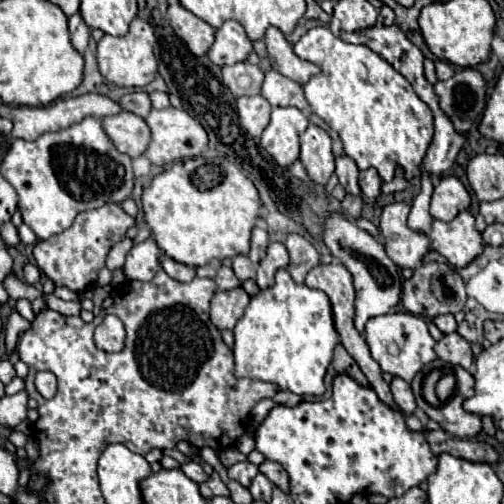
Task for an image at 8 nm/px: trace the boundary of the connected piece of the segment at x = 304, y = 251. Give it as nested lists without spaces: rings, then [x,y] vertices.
[[[287,235],[287,241],[285,241],[285,247],[291,255],[291,261],[287,265],[287,271],[291,273],[293,281],[295,283],[303,283],[305,281],[305,275],[319,265],[319,253],[317,249],[301,235]]]

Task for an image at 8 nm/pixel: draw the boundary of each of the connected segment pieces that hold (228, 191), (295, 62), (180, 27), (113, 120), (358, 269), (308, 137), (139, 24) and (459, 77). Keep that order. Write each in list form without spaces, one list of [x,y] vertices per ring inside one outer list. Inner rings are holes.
[[[189,159],[159,173],[143,191],[145,221],[159,249],[189,267],[213,259],[231,259],[249,253],[251,229],[259,219],[259,191],[245,173],[227,159]]]
[[[269,27],[265,33],[265,45],[267,45],[267,55],[271,61],[271,67],[285,75],[291,81],[297,81],[299,85],[305,85],[317,71],[321,71],[317,65],[299,59],[293,53],[293,47],[287,43],[281,31],[277,27]]]
[[[171,1],[167,9],[167,19],[173,31],[177,33],[177,37],[181,37],[187,43],[193,55],[207,53],[207,49],[213,43],[213,35],[215,35],[215,29],[209,23],[205,23],[203,19],[187,11],[179,1]]]
[[[119,111],[117,115],[103,117],[101,123],[117,151],[127,153],[129,157],[139,157],[145,153],[149,145],[149,127],[139,115]]]
[[[337,211],[333,215],[329,215],[329,219],[325,219],[325,223],[323,223],[323,241],[329,247],[331,255],[335,259],[339,259],[353,273],[355,291],[357,291],[355,327],[363,333],[365,331],[365,323],[371,317],[385,315],[391,307],[395,307],[399,303],[399,299],[401,299],[401,287],[403,287],[401,271],[387,257],[385,247],[373,235],[369,235],[363,229],[359,229],[353,221],[349,221],[347,217],[343,217]]]
[[[309,123],[309,127],[299,135],[301,143],[301,163],[313,183],[325,185],[335,171],[335,157],[331,153],[331,137],[325,129]]]
[[[135,17],[131,21],[127,35],[123,35],[123,37],[105,35],[97,43],[97,61],[99,61],[101,75],[117,87],[145,87],[145,85],[149,85],[157,75],[157,59],[153,55],[153,45],[155,45],[153,27],[147,21]]]
[[[461,69],[447,81],[435,83],[441,111],[451,119],[455,131],[465,135],[477,127],[487,103],[485,79],[477,69]]]

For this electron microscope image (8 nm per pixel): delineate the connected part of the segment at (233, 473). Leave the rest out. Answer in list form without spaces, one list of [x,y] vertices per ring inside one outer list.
[[[245,461],[245,463],[235,463],[235,465],[231,465],[231,467],[227,469],[229,479],[239,481],[243,487],[249,487],[251,479],[253,479],[257,473],[259,473],[257,465],[253,465],[253,463],[249,463],[249,461]]]

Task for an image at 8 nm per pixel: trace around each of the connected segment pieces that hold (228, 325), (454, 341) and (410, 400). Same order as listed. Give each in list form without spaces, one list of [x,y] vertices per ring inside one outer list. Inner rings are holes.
[[[237,287],[233,291],[217,291],[211,299],[211,321],[217,329],[233,329],[241,319],[245,307],[249,303],[249,295]]]
[[[449,333],[445,335],[437,345],[435,345],[435,353],[441,361],[445,363],[453,363],[453,365],[461,365],[465,369],[471,367],[473,363],[473,353],[471,353],[471,345],[459,335],[459,333]]]
[[[393,377],[391,381],[391,393],[393,393],[393,399],[395,399],[395,405],[405,413],[405,415],[411,415],[417,405],[415,405],[415,397],[411,393],[411,385],[403,379],[397,379]]]

